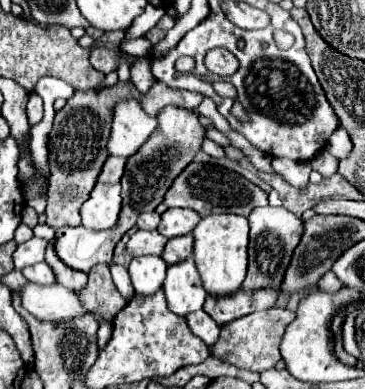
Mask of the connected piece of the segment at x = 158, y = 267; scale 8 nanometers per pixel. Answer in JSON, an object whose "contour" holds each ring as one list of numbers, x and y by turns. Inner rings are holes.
{"contour":[[139,256,129,264,129,276,137,294,155,294,165,280,167,264,161,256]]}

